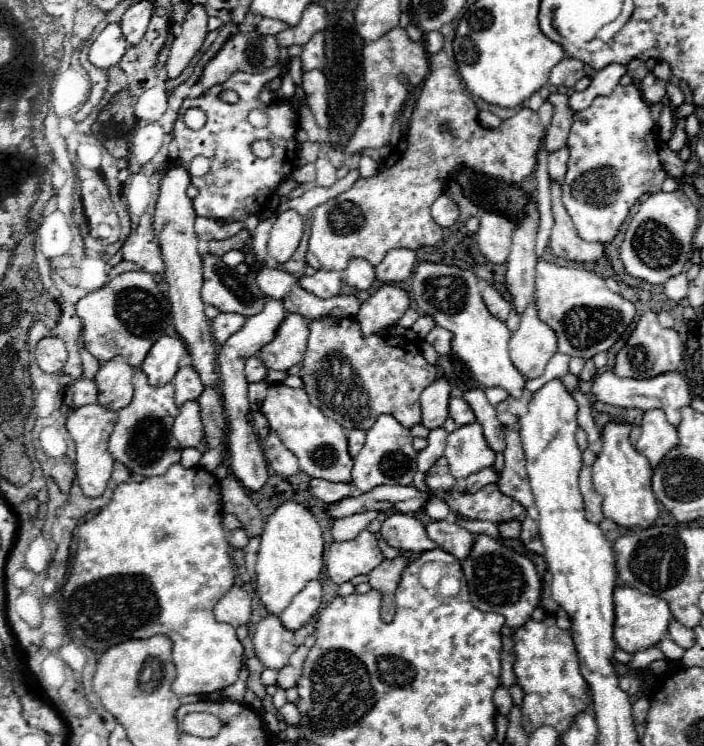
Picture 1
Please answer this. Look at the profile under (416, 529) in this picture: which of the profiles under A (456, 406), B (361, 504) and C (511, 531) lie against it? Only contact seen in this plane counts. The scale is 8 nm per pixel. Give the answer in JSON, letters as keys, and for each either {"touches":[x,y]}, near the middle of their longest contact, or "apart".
{"A":"apart","B":{"touches":[404,512]},"C":"apart"}

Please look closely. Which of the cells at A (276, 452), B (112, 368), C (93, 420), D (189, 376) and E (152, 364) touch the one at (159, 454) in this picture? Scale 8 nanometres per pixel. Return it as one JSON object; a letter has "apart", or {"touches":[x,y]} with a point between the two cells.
{"A":"apart","B":{"touches":[133,391]},"C":{"touches":[109,438]},"D":{"touches":[174,395]},"E":{"touches":[150,382]}}

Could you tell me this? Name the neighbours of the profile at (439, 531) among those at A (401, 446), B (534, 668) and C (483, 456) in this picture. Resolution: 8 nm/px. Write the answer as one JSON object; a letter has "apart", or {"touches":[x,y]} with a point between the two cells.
{"A":"apart","B":"apart","C":"apart"}

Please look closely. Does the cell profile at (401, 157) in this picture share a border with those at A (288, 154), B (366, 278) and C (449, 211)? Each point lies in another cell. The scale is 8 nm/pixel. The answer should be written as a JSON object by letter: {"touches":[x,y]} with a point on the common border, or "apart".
{"A":"apart","B":{"touches":[362,258]},"C":{"touches":[432,215]}}

